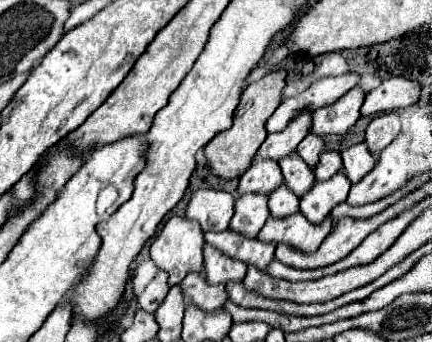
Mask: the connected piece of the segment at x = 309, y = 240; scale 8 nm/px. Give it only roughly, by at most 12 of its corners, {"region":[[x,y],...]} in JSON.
{"region":[[298,211],[268,217],[258,239],[316,251],[332,215],[314,225]]}

